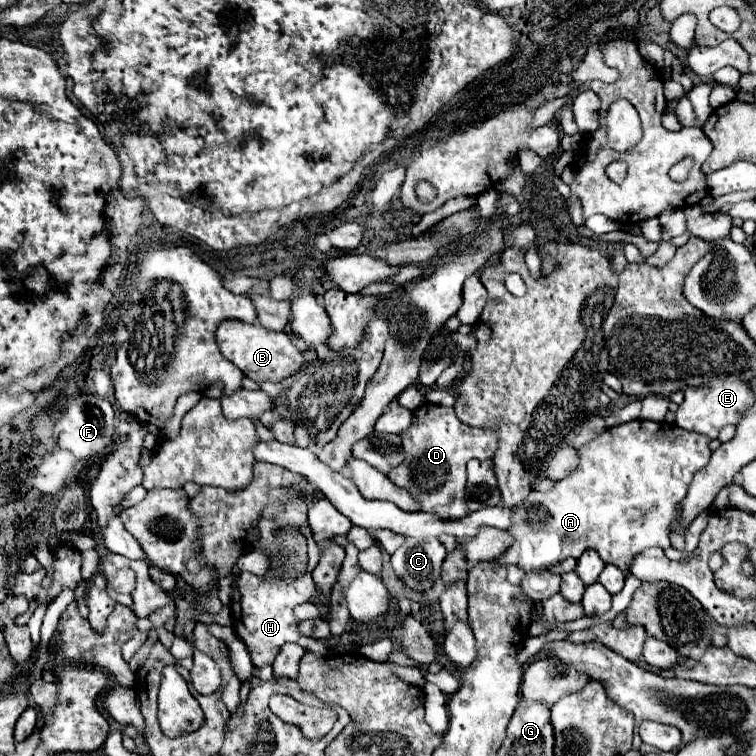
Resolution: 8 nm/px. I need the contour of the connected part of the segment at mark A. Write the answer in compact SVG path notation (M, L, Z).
M635 419L611 427L579 449L579 467L547 493L529 493L517 507L509 533L515 537L513 545L495 563L517 565L523 571L549 569L567 557L579 559L585 549L595 549L603 563L617 565L629 577L629 561L649 547L669 547L669 525L679 517L679 503L687 493L693 475L709 463L711 439L701 433L679 429L677 425Z

